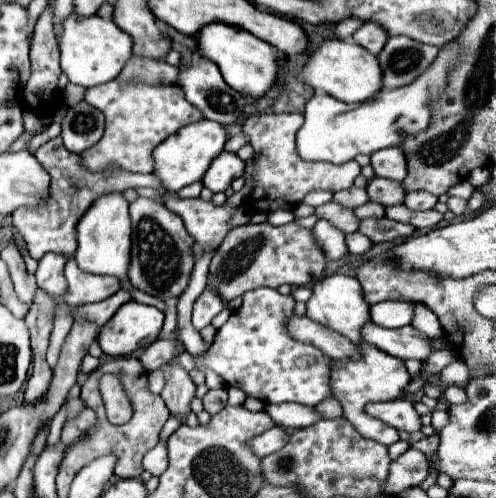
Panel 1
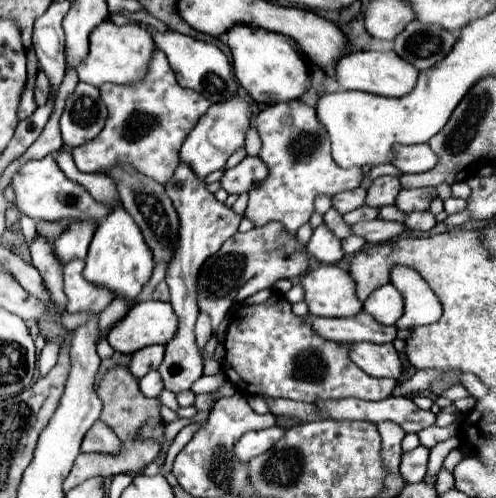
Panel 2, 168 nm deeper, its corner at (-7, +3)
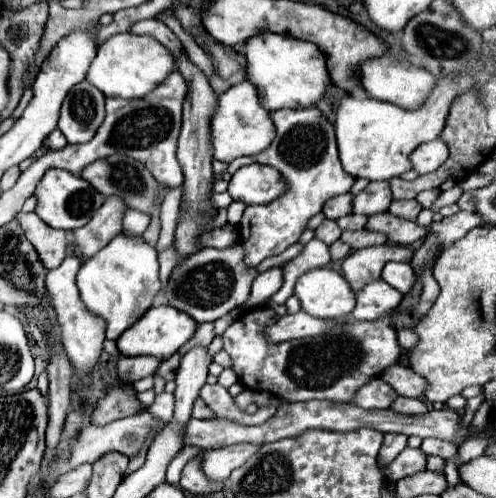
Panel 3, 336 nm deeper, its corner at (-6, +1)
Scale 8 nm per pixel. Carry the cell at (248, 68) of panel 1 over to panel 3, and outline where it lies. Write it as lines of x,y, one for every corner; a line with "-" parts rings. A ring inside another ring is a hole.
262,32
244,44
244,56
248,60
248,80
256,84
260,102
270,112
280,108
312,108
330,86
326,56
312,42
286,34

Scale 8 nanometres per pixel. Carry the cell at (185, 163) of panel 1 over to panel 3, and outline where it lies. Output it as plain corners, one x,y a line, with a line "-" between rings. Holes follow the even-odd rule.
248,80
232,86
218,100
218,110
212,118
212,144
214,158
220,162
232,162
238,156
256,156
274,140
274,122
270,112
260,106
256,86

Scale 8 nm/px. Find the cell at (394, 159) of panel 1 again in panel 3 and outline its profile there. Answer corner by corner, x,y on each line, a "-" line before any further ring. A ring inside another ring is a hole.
442,138
418,146
410,156
414,170
418,174
428,174
438,170
446,162
446,158
448,158
448,146
442,142

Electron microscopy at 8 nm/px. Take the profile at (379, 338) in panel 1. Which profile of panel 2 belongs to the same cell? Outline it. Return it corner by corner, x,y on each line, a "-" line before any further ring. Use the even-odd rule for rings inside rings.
359,312
351,318
317,318
307,316
311,328
325,340
333,342
373,342
373,344
387,344
397,338
397,328
379,324
367,312

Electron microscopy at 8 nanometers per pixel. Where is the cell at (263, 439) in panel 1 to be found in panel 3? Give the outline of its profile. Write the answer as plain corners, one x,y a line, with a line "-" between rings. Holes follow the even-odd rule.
234,444
218,450
204,450
202,452
202,472
214,482
226,482
232,470
240,468
246,458
258,452
260,446
252,444

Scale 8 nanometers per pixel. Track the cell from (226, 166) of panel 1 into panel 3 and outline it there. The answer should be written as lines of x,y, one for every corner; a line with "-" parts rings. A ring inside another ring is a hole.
264,164
242,166
230,180
228,194
244,204
268,204
288,190
278,170

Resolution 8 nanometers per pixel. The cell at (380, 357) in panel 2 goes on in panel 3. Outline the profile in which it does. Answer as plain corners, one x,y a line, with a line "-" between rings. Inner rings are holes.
394,364
382,372
382,378
398,392
398,396
424,400
424,392
428,388
428,382
426,382
426,378
416,374
412,368

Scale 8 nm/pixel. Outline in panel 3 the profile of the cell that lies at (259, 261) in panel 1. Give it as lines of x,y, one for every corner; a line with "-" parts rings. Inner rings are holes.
234,246
228,250
202,248
188,258
184,258
178,268
174,268
164,296
170,306
190,314
198,324
214,322
228,314
232,308
242,306
250,296
252,280
256,278
256,270
248,270
244,266
244,250
242,246

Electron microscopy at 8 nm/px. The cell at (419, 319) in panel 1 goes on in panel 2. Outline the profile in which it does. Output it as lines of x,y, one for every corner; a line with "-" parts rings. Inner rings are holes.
395,266
391,270
391,284
399,288
405,298
405,314
401,316
401,320
397,320
397,328
427,326
441,318
443,308
439,298
415,270

